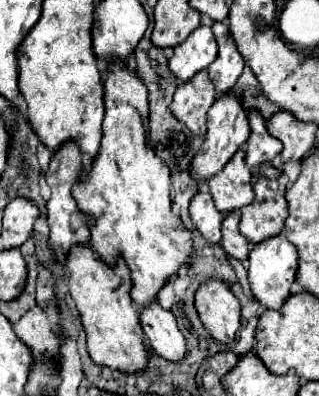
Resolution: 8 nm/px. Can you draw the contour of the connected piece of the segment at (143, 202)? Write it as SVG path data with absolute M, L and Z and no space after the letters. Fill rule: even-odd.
M112 67L108 71L106 87L104 87L104 103L106 103L106 117L104 117L104 137L100 143L100 153L92 163L90 175L82 175L80 183L74 187L76 203L86 215L96 219L92 227L92 247L100 255L100 259L116 267L116 261L122 257L132 271L132 301L138 307L148 307L156 301L160 287L170 281L170 277L178 275L180 267L186 267L194 255L192 247L192 231L182 225L182 219L172 213L170 201L170 169L166 163L154 153L148 143L148 97L146 87L140 79L130 73L128 67Z

